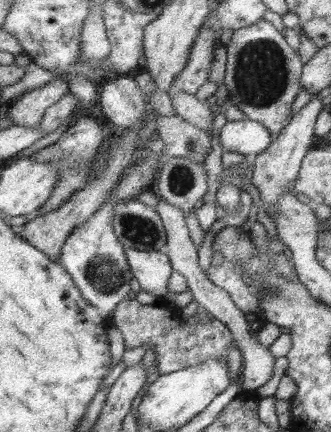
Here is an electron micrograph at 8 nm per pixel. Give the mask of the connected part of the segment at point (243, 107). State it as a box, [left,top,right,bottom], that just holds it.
[224,19,304,137]

